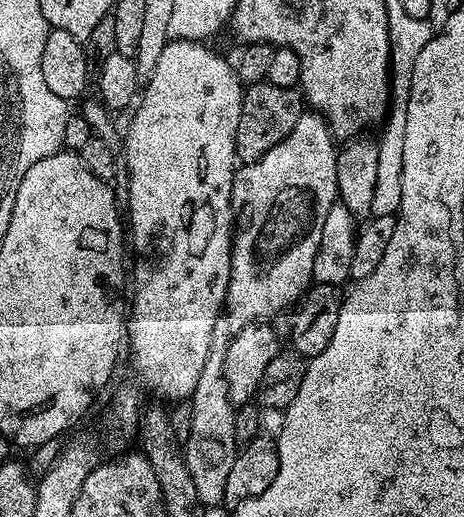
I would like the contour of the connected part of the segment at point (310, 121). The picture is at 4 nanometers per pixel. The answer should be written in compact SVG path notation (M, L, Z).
M305 111L277 147L269 147L261 159L236 168L231 203L237 207L237 232L231 246L231 278L225 302L226 316L231 316L235 327L270 322L275 319L271 317L287 308L290 310L312 284L313 259L317 255L317 243L321 243L321 227L339 195L336 152L337 141L326 121L314 111Z

